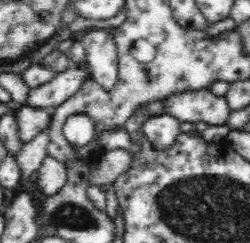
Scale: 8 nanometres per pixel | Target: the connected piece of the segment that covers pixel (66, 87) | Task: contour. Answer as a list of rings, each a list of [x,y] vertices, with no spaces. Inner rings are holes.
[[[83,65],[70,66],[65,71],[57,72],[46,84],[30,88],[26,105],[52,109],[71,97],[83,80]]]

